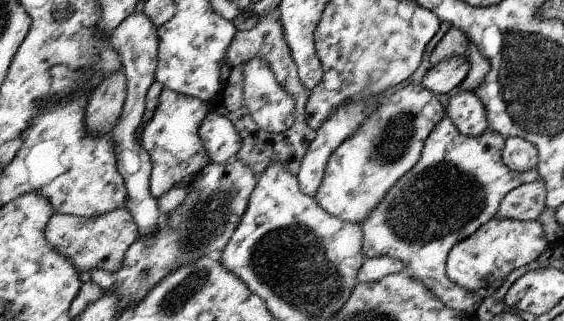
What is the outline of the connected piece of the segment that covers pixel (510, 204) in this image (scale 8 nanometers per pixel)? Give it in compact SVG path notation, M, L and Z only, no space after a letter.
M543 180L523 184L522 187L515 188L503 199L502 206L494 218L507 218L517 221L537 221L537 218L548 207L548 189Z

